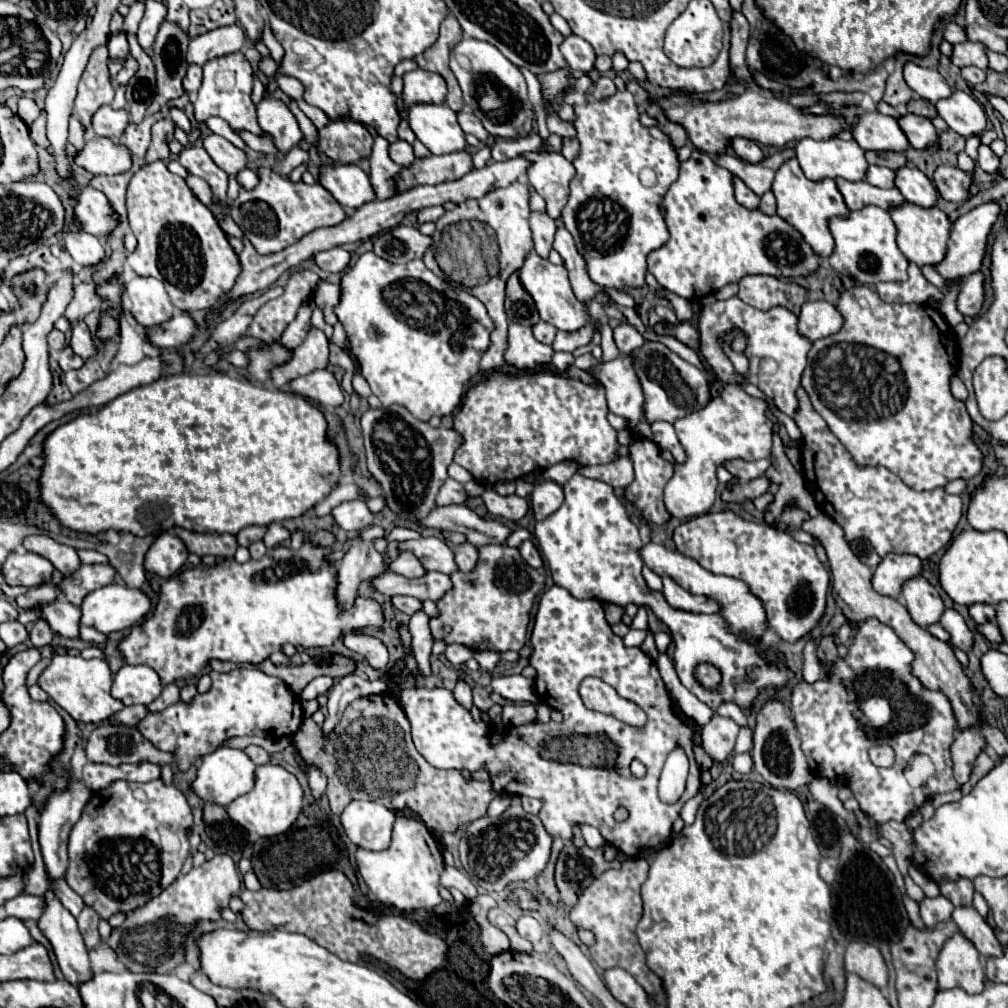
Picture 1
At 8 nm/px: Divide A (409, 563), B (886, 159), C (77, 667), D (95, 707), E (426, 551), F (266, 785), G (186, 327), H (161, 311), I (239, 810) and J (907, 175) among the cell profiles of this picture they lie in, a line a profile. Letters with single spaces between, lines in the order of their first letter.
A
B
C D
E
F I
G
H
J

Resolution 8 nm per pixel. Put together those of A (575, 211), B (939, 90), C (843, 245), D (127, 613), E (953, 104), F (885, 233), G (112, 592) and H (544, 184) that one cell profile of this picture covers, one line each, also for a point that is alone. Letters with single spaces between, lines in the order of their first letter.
A
B
C F
D G
E
H

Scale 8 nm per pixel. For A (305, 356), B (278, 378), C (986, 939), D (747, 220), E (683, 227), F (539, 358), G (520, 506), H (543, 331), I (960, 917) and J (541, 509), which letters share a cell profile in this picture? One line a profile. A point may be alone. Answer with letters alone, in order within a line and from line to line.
A B
C I
D E
F
G
H
J

